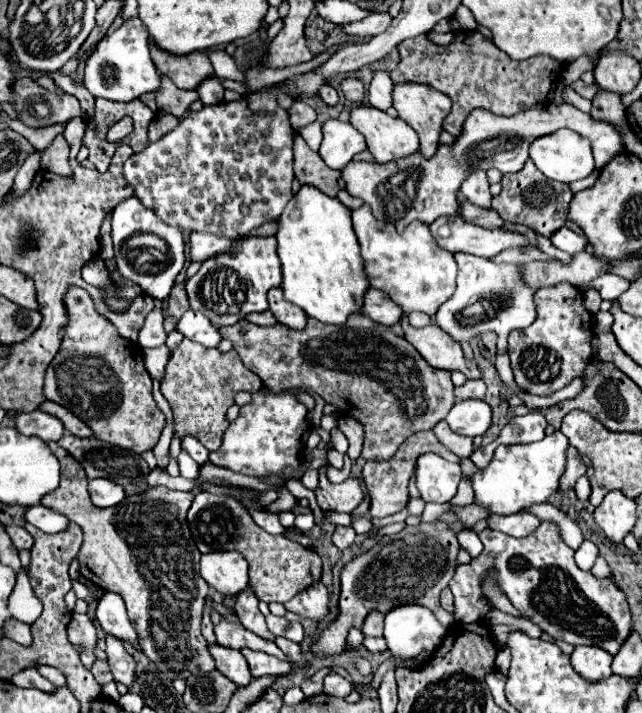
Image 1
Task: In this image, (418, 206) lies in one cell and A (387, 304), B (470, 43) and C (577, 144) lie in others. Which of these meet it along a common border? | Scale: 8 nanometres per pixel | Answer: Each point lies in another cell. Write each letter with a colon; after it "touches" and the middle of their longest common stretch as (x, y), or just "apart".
A: apart
B: touches (495, 114)
C: touches (572, 131)

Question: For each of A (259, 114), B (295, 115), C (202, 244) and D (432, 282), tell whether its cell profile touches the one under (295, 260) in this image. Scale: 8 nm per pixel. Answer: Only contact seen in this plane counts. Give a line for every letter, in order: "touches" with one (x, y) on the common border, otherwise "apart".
A: touches (284, 208)
B: apart
C: apart
D: touches (359, 249)

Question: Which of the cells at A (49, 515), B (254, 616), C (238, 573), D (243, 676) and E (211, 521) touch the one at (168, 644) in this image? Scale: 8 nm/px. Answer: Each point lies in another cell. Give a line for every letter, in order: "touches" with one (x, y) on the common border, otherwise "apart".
A: touches (56, 511)
B: apart
C: touches (200, 574)
D: touches (211, 657)
E: touches (190, 530)

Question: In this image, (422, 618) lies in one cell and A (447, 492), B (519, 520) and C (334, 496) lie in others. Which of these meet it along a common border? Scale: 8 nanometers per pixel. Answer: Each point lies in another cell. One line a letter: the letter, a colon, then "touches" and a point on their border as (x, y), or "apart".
A: apart
B: apart
C: apart

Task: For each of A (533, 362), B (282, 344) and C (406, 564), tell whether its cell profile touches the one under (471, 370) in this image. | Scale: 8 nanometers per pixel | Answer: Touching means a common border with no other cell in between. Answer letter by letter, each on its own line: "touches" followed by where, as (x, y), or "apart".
A: apart
B: touches (424, 358)
C: apart

